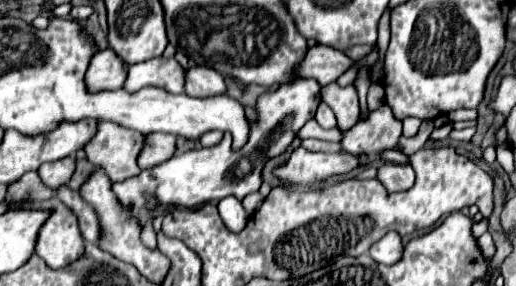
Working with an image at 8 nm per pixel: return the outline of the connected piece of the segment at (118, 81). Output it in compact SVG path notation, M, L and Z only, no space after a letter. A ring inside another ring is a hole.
M100 50L86 72L86 86L90 92L98 90L118 90L126 82L126 66L122 64L122 58L112 50Z

